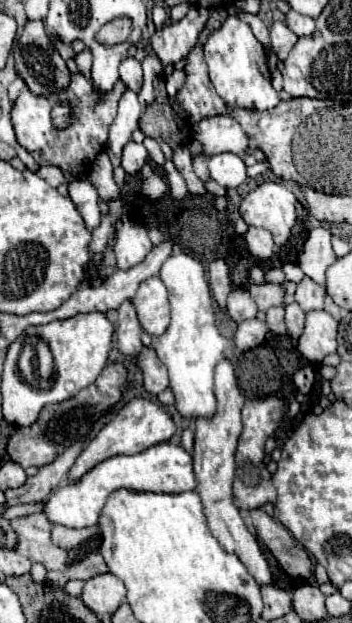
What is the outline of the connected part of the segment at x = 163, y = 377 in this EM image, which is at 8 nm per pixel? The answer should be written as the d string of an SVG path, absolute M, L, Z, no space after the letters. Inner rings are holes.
M142 348L138 356L138 364L144 372L144 388L150 394L160 394L168 388L168 372L166 366L158 360L152 348Z

